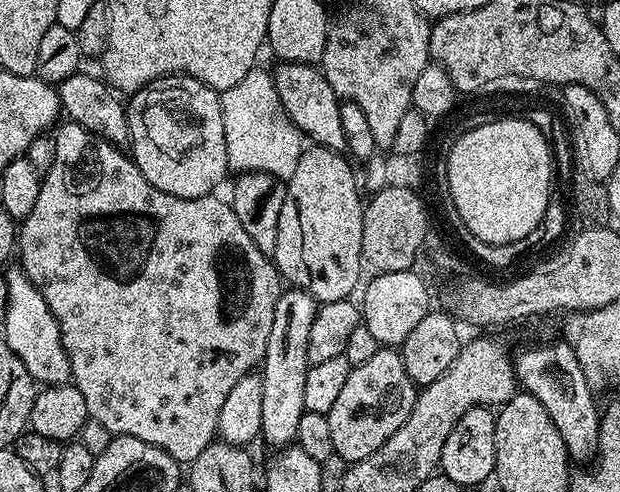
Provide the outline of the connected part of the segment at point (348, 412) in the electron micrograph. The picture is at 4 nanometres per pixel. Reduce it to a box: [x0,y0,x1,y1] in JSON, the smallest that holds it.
[328,347,417,464]

